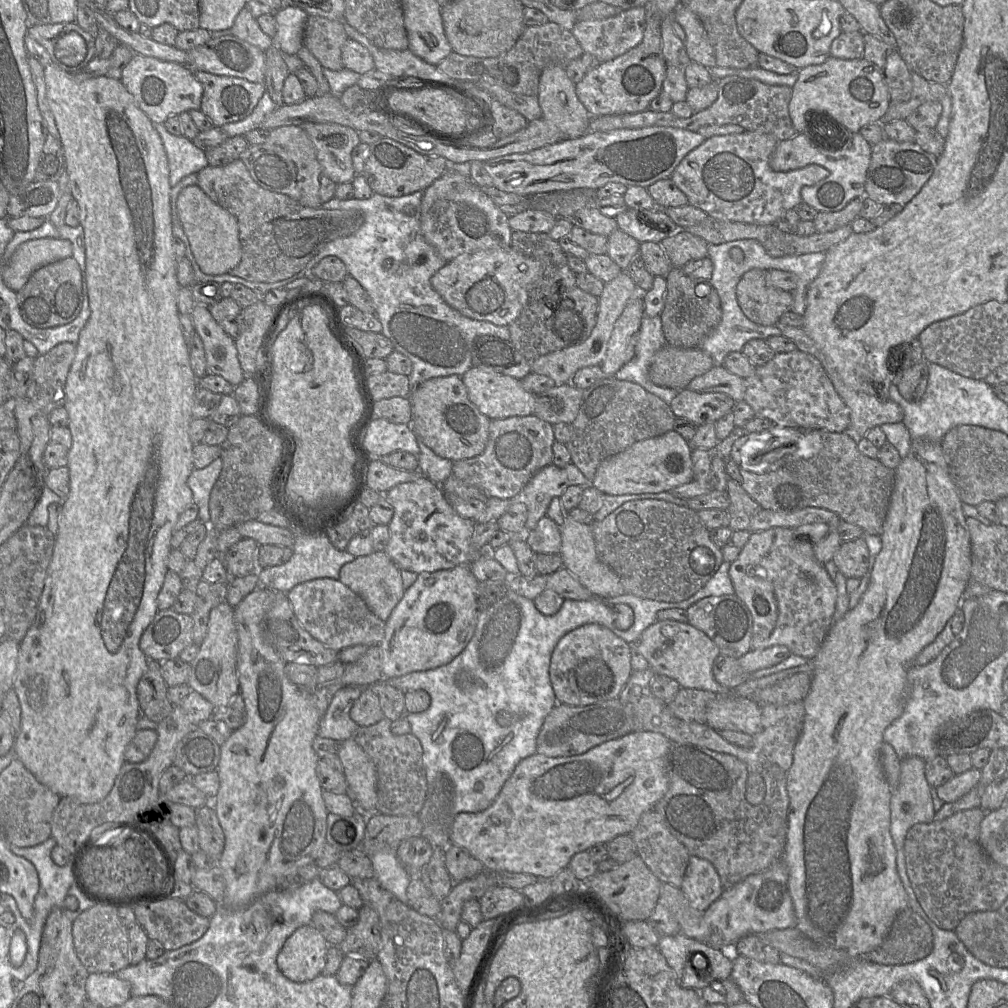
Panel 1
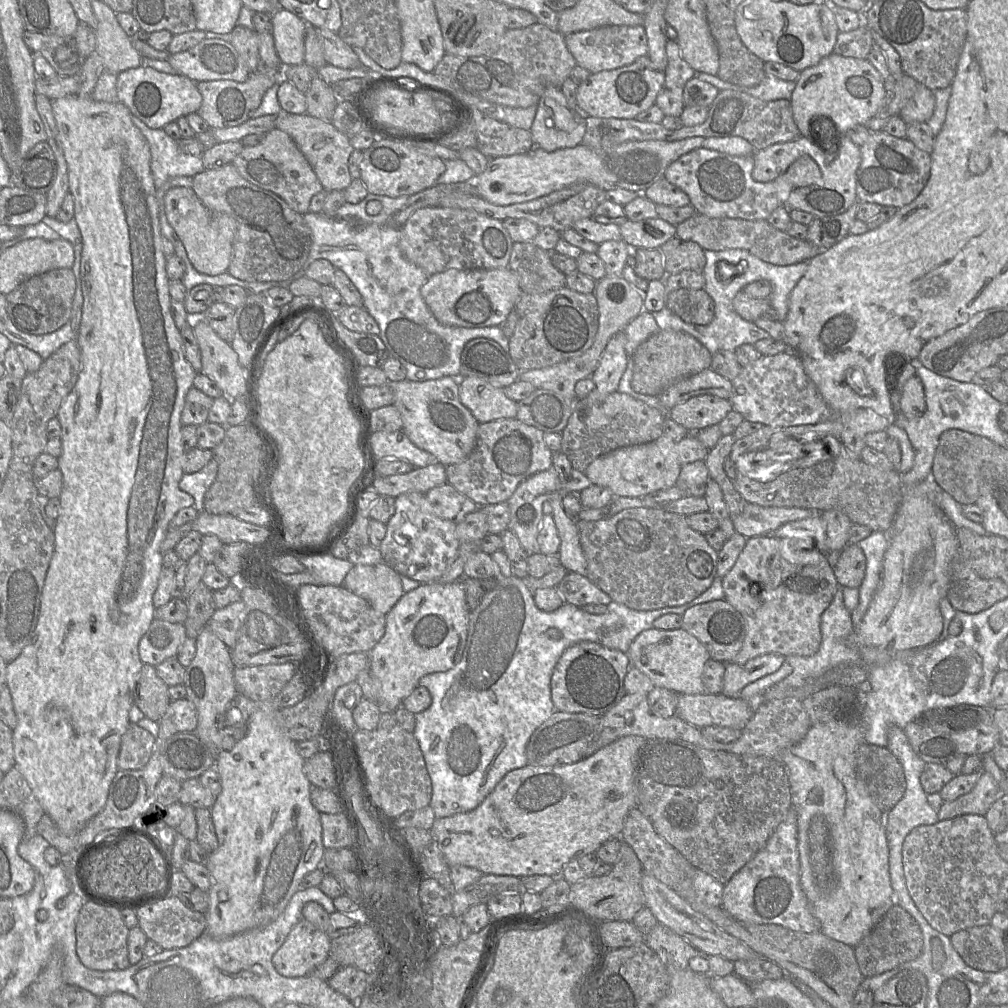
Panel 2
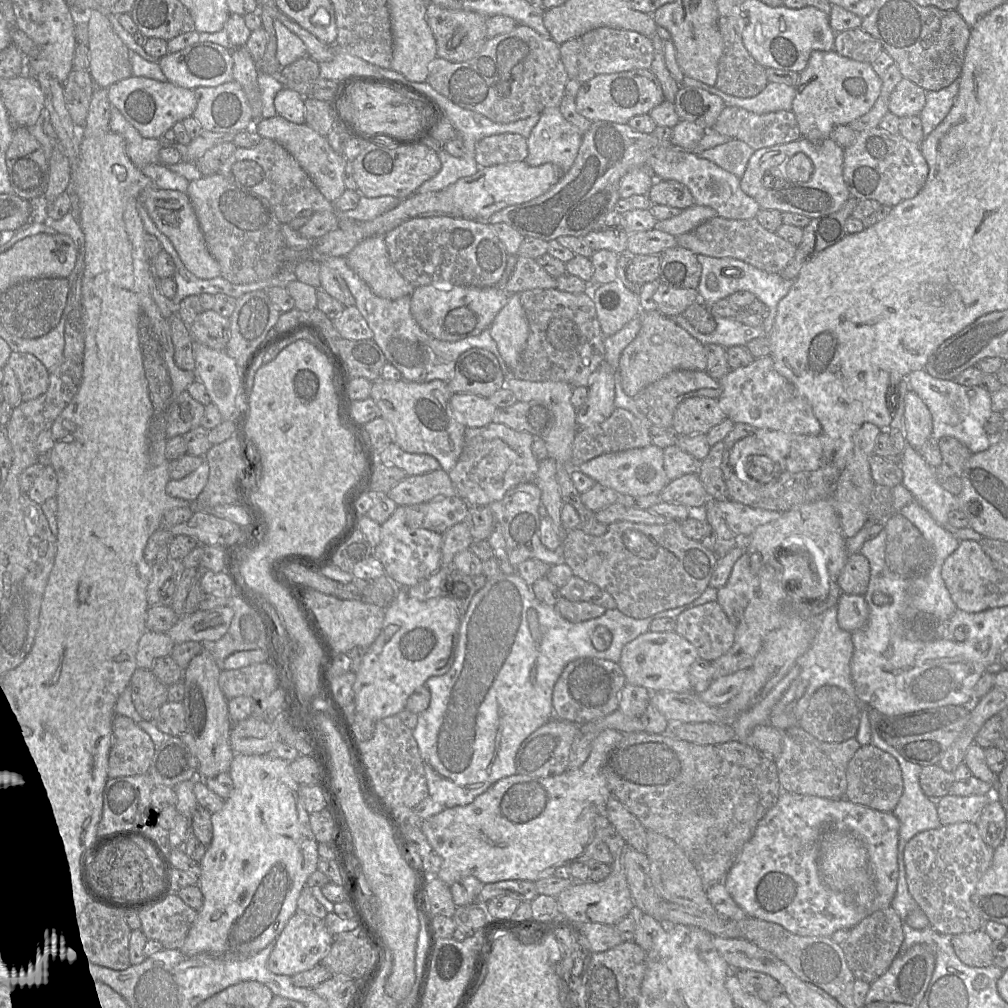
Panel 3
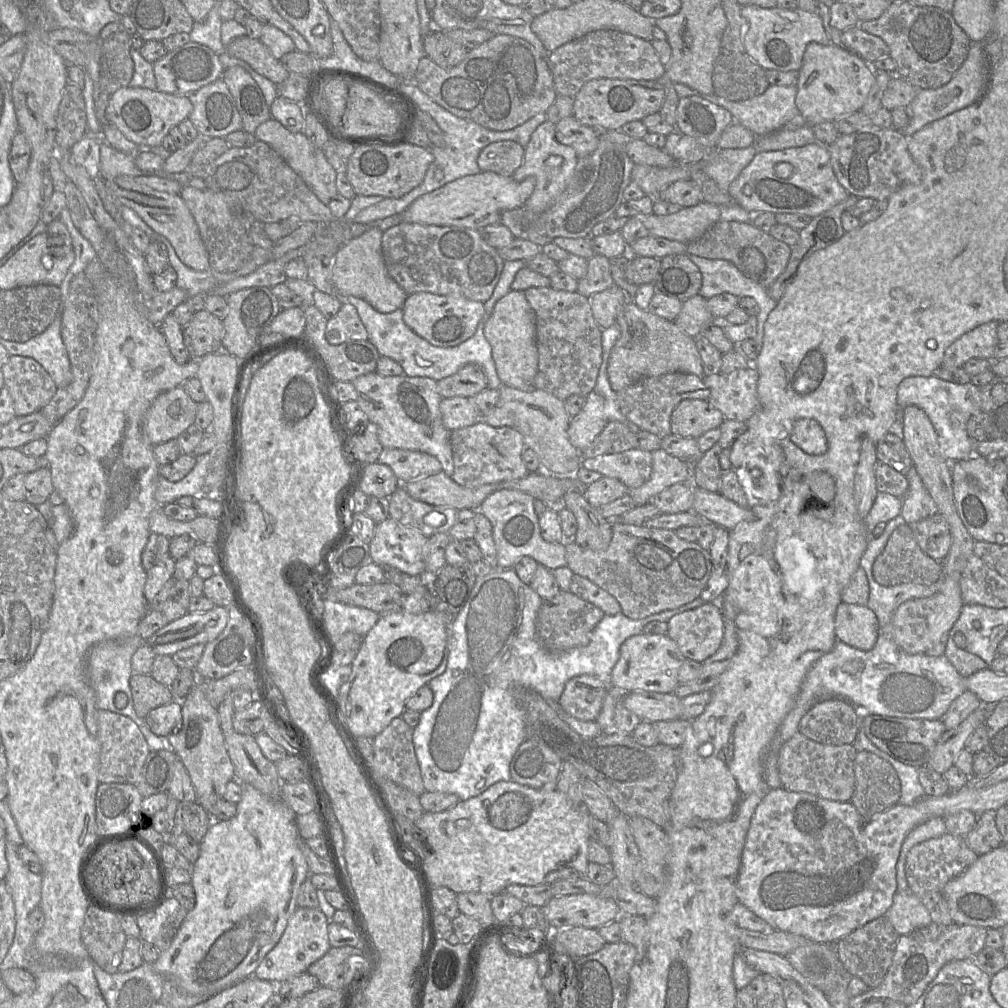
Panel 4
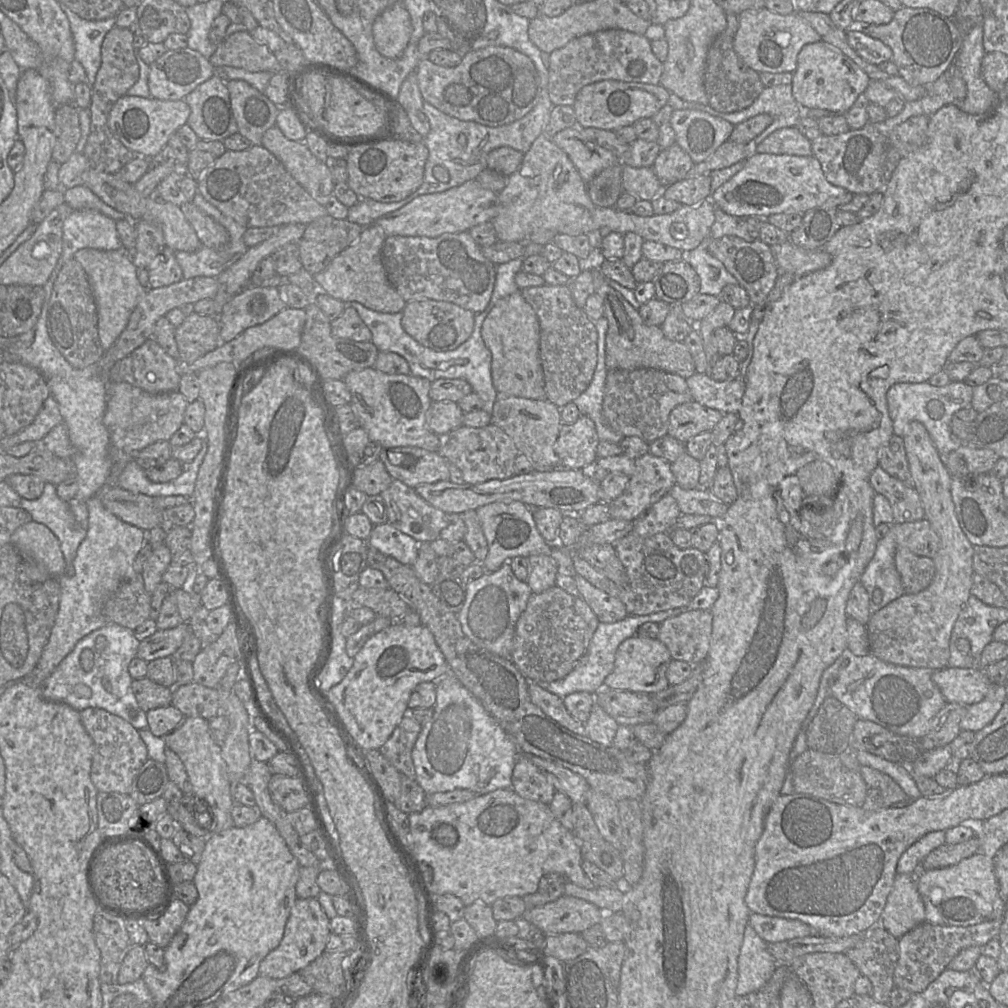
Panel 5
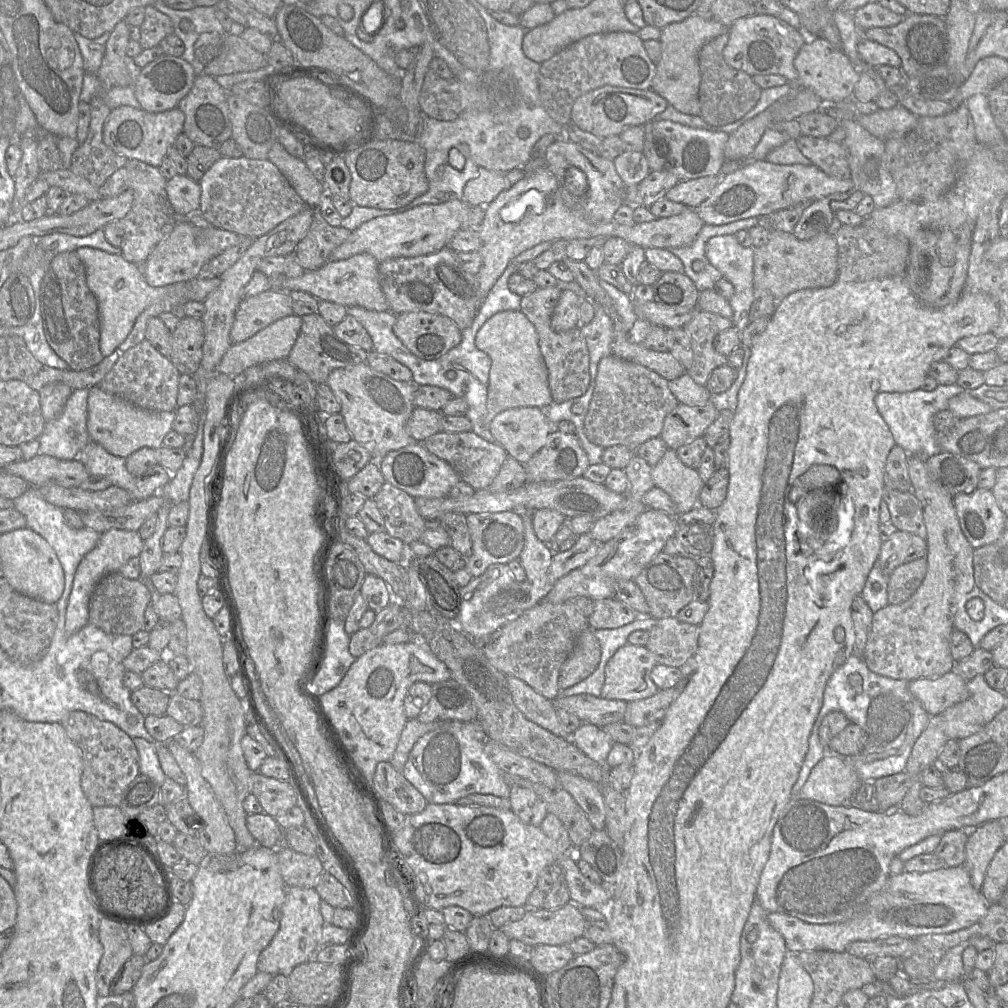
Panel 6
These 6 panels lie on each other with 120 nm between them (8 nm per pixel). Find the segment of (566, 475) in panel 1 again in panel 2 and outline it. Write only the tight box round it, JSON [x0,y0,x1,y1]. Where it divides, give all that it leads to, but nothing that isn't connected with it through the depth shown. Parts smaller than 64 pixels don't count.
[506,468,592,555]

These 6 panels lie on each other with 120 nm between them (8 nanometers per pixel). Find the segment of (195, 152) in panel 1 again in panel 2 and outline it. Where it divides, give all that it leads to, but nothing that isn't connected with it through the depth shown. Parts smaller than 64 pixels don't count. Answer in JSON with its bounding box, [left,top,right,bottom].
[131,114,205,189]

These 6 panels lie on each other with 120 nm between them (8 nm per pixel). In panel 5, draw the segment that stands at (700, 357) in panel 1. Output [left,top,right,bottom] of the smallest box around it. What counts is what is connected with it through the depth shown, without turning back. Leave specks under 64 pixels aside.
[593,266,696,379]

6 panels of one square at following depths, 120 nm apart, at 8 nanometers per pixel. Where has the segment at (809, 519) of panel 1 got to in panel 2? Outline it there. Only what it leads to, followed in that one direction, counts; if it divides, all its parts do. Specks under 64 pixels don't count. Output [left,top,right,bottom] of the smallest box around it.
[732,503,820,538]

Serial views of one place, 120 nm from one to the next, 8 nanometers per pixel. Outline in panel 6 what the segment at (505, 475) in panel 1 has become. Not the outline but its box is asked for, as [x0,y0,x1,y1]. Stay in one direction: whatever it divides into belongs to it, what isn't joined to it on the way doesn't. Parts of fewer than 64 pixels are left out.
[422,431,507,491]

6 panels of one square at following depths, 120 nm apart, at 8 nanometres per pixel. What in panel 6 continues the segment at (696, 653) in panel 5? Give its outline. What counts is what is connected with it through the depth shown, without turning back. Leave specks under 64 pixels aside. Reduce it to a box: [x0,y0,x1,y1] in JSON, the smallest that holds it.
[645,617,699,668]

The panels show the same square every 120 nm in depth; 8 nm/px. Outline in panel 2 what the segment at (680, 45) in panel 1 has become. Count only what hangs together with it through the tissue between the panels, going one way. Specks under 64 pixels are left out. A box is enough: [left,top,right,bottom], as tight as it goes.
[655,39,696,117]

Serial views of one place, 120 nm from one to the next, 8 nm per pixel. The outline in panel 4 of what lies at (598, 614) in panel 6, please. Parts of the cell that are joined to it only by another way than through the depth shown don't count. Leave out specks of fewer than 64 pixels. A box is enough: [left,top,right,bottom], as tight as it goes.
[569,575,621,615]

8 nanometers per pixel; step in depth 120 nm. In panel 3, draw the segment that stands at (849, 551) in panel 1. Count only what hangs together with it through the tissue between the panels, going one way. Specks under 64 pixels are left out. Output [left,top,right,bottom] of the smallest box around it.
[836,553,870,595]

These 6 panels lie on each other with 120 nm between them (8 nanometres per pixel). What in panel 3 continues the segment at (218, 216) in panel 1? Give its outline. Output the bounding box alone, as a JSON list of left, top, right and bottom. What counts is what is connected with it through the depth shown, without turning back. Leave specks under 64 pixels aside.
[139,188,221,280]

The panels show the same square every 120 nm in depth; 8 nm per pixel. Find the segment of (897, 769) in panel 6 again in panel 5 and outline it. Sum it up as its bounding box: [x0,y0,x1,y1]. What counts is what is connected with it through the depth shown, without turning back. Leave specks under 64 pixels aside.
[781,647,947,794]

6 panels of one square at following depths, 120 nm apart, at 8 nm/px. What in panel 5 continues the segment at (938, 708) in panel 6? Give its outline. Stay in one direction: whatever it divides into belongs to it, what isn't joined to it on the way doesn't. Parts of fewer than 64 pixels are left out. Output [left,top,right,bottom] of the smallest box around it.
[932,668,993,706]

